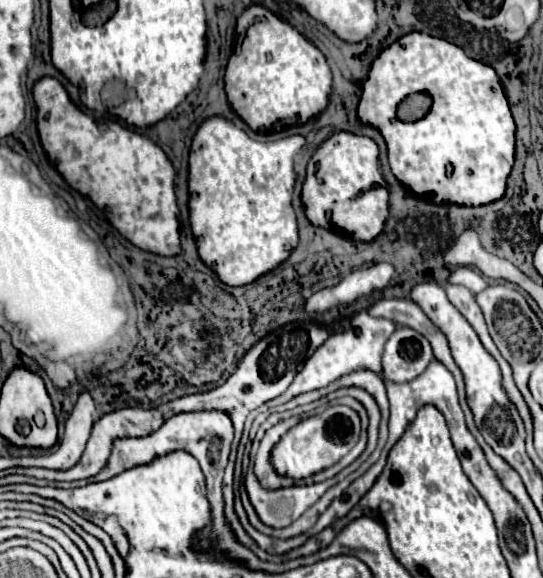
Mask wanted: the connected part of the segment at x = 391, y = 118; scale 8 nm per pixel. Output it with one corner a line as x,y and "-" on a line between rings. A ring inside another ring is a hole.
413,31
413,33
407,33
403,35
399,41
395,41
393,45
389,45
387,49
383,49
379,53
379,57
373,61
371,65
371,71
369,71
369,77
363,85
363,97
359,101
359,119
363,123
369,123
371,127
379,129
381,135
385,137
387,141
387,147
389,147
389,165
391,165
391,171
393,175
405,185
409,187
413,193
417,195
431,195
435,193
435,201
437,203
455,203
455,205
487,205
487,203
493,203
497,199
501,199
505,195
505,183
507,183
507,177
511,173
511,167
513,167
513,161
515,161
515,121
511,117
511,111
509,111
509,103
507,103
507,97
505,97
505,91
501,87
501,81
497,77
497,73
485,65
485,63
479,63
475,59
469,59
463,49
459,49
457,45
445,41
445,39
439,39
439,37
431,37
427,33
419,33
419,31
-
419,91
425,91
433,97
433,107
431,111
415,121
415,123
403,123
397,119
397,105
401,103
401,99
405,99
407,95
411,93
419,93

